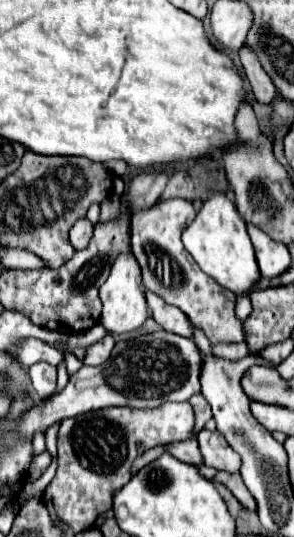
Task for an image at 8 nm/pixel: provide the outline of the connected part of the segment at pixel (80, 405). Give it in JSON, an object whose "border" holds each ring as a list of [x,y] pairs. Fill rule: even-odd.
{"border":[[[157,330],[141,338],[121,340],[115,344],[109,362],[101,366],[81,366],[81,370],[71,376],[71,380],[59,394],[43,402],[37,402],[27,414],[23,414],[17,424],[17,430],[21,438],[33,438],[37,430],[45,432],[55,422],[91,410],[111,406],[159,408],[165,402],[185,402],[193,394],[201,392],[199,384],[201,368],[203,368],[201,352],[189,338]]]}

